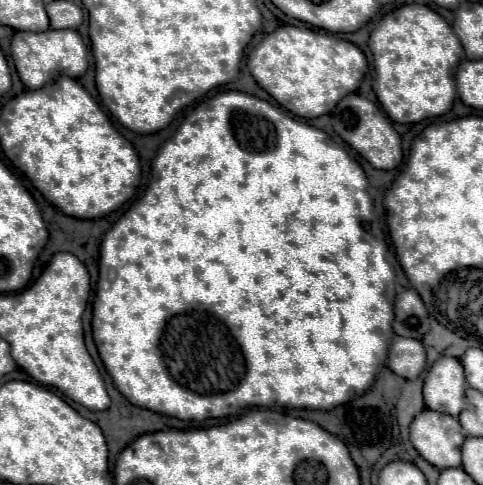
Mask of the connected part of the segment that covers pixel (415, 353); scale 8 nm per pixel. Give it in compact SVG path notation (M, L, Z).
M394 337L388 351L388 367L404 379L416 379L426 367L424 345L412 337Z

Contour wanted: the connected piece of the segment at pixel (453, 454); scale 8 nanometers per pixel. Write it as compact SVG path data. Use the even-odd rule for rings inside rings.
M424 409L410 425L410 441L434 467L460 467L460 449L466 435L456 417Z

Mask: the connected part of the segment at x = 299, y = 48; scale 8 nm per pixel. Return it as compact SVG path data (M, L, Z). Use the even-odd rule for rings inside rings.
M282 25L266 35L248 55L248 69L256 83L282 107L298 117L314 119L330 113L348 93L358 91L368 71L366 55L350 41L308 27Z

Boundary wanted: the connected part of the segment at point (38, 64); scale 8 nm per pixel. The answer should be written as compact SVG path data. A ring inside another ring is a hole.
M48 29L42 33L16 31L12 37L12 59L22 83L31 90L44 87L46 83L54 81L58 75L68 75L78 79L88 69L86 45L76 29Z

